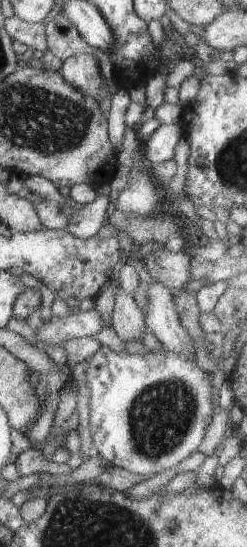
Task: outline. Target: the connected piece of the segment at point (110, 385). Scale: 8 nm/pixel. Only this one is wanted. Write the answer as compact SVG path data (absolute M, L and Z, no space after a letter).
M102 346L93 357L87 360L87 387L89 387L89 427L93 435L93 453L100 455L104 460L111 463L112 466L121 467L133 474L144 475L145 478L151 478L161 471L167 471L171 467L178 466L183 459L187 459L191 454L197 452L197 447L205 437L207 427L212 423L213 415L213 397L211 397L211 387L213 387L213 375L206 371L201 371L196 359L187 359L177 353L163 351L143 351L139 355L128 353L126 350L115 351L107 346Z

